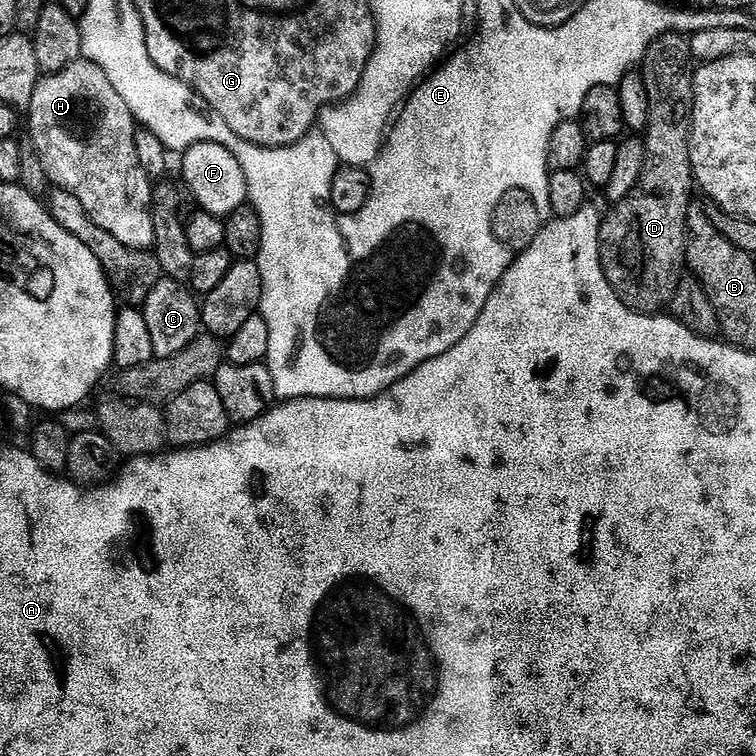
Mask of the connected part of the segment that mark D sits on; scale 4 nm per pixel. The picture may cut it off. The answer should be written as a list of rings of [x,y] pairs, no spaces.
[[[667,32],[665,36],[659,36],[655,42],[646,50],[642,61],[642,75],[644,85],[646,86],[646,94],[648,95],[648,131],[643,137],[644,151],[648,153],[646,162],[644,163],[644,173],[640,179],[640,188],[624,201],[623,204],[615,205],[611,210],[612,213],[607,213],[606,219],[600,226],[600,261],[604,267],[604,273],[608,281],[612,283],[612,289],[620,296],[620,301],[627,304],[628,307],[635,312],[645,314],[656,314],[661,310],[667,309],[672,303],[674,294],[678,290],[680,281],[686,276],[686,253],[688,251],[688,207],[694,203],[694,177],[692,175],[692,163],[690,162],[690,138],[692,137],[692,115],[694,114],[694,82],[692,79],[696,77],[696,68],[694,67],[694,57],[692,54],[692,46],[687,35],[679,32]]]

